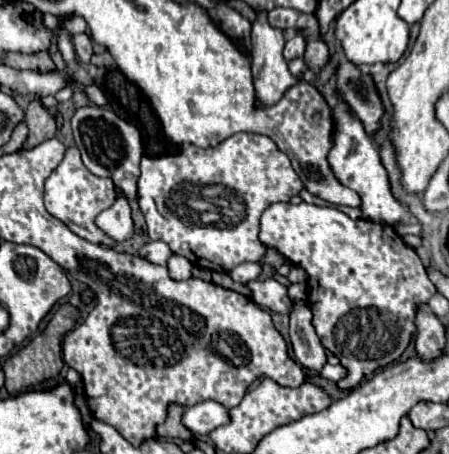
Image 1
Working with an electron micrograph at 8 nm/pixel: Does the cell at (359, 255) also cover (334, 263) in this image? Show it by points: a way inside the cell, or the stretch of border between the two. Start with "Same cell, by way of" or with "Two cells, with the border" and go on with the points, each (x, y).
Same cell, by way of (346, 255)

